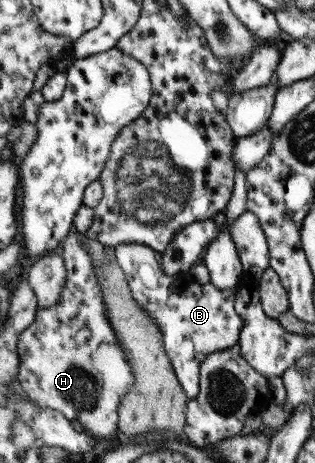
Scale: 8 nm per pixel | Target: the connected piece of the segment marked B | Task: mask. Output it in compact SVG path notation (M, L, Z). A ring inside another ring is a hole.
M124 243L113 248L116 262L123 270L123 275L130 290L131 297L142 307L153 323L162 333L162 344L171 367L184 391L185 397L192 400L198 394L198 369L202 359L207 354L227 349L236 345L242 328L242 319L233 307L235 289L215 290L209 283L199 285L188 273L174 276L163 275L162 267L157 259L157 253L150 247L138 243Z

